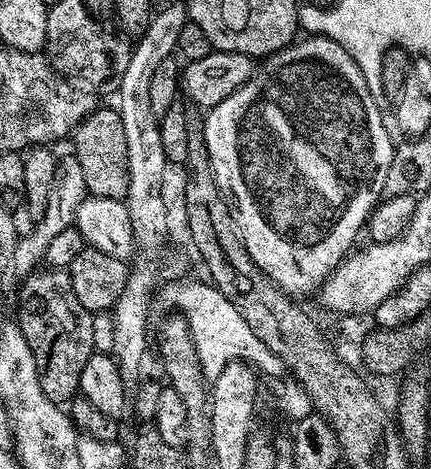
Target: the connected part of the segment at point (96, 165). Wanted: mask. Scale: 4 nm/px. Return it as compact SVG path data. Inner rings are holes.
M97 106L78 124L74 132L76 148L74 154L78 165L82 165L82 178L86 180L89 196L123 200L128 193L128 163L126 136L122 121L115 106Z

